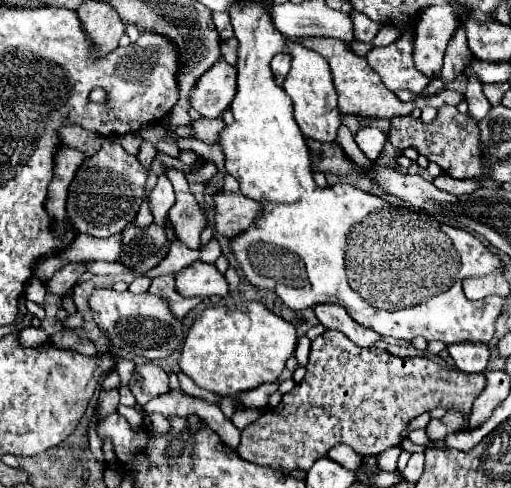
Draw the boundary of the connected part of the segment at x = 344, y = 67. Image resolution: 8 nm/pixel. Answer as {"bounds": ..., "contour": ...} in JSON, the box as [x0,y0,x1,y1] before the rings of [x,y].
{"bounds":[298,37,465,119],"contour":[[[304,37],[298,43],[302,43],[308,49],[320,53],[328,61],[330,71],[332,71],[332,81],[334,81],[334,87],[336,87],[336,93],[338,93],[340,113],[348,113],[348,115],[354,113],[354,115],[362,115],[362,117],[386,117],[386,119],[390,119],[394,115],[410,115],[410,111],[415,108],[423,109],[430,106],[438,109],[443,104],[457,106],[460,101],[465,100],[463,93],[444,90],[439,95],[418,98],[418,101],[410,101],[410,103],[402,103],[402,101],[396,99],[396,95],[392,91],[388,91],[382,85],[380,77],[370,69],[368,61],[364,57],[352,53],[352,49],[344,41],[330,39],[330,37]]]}

